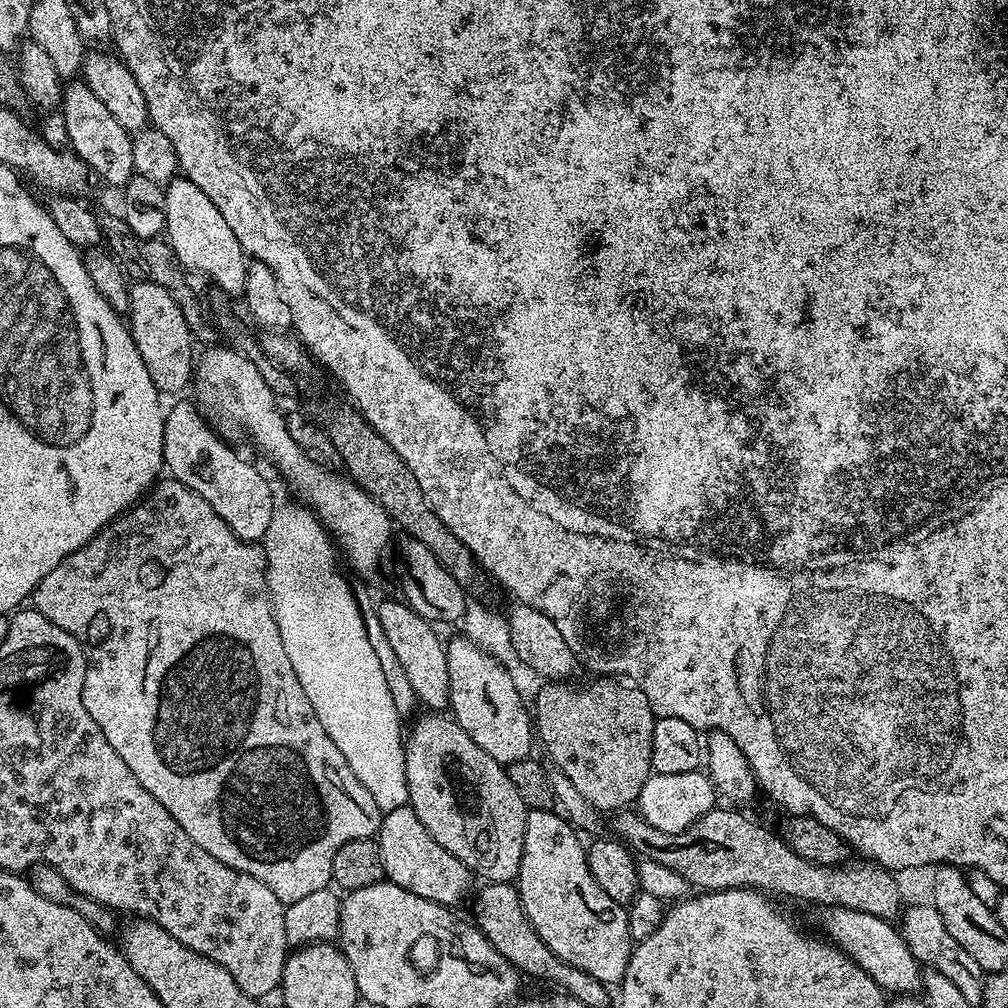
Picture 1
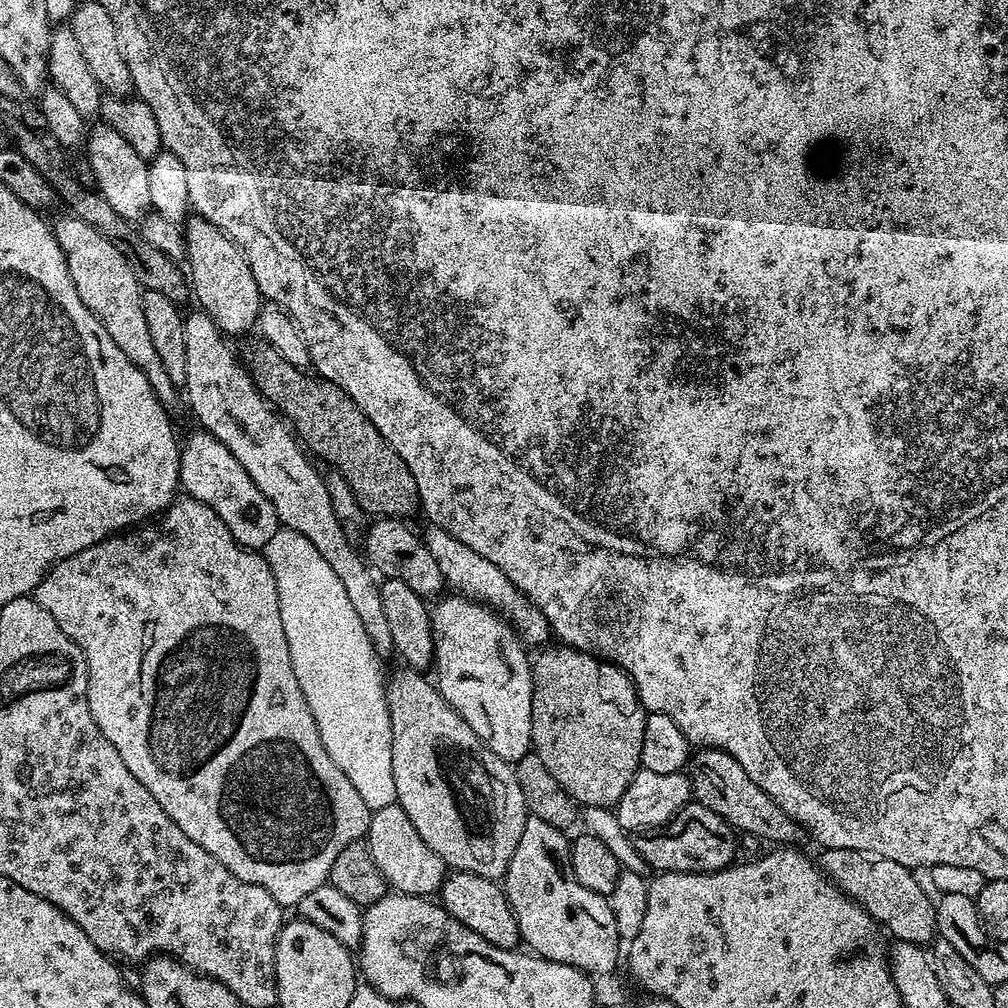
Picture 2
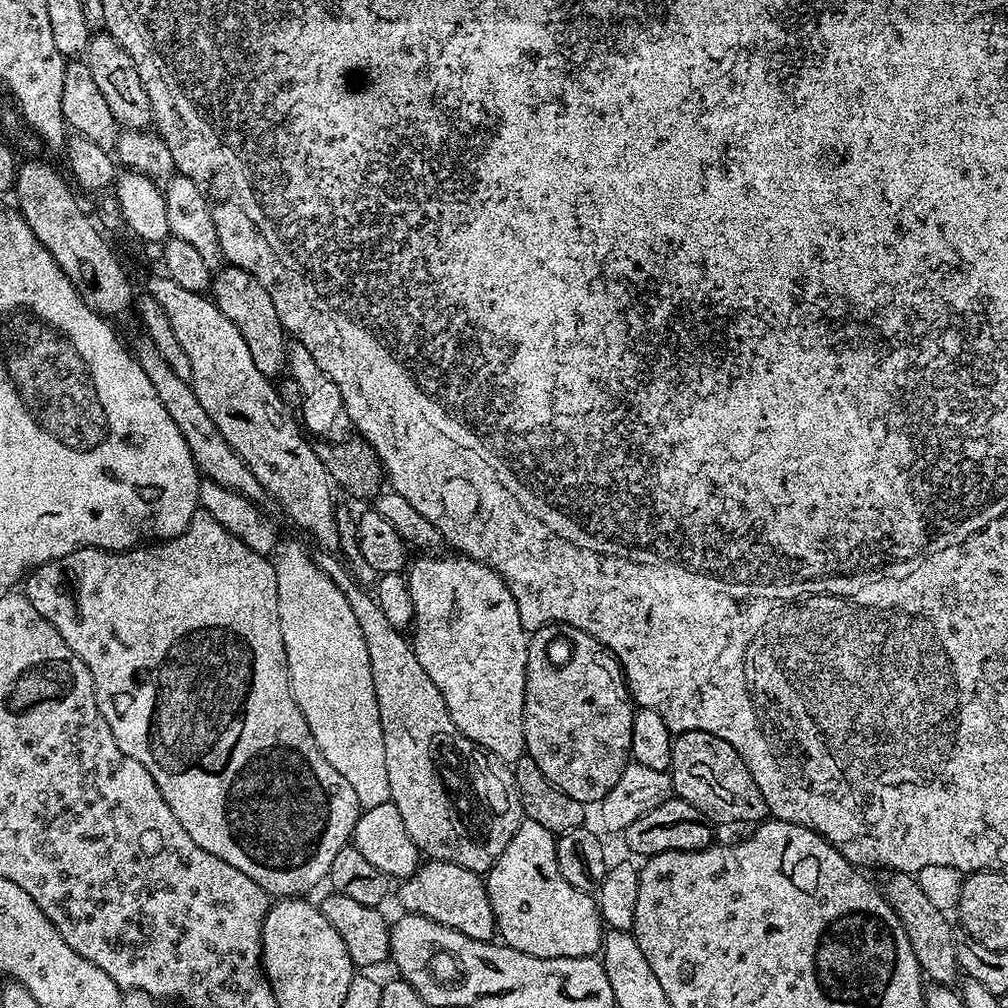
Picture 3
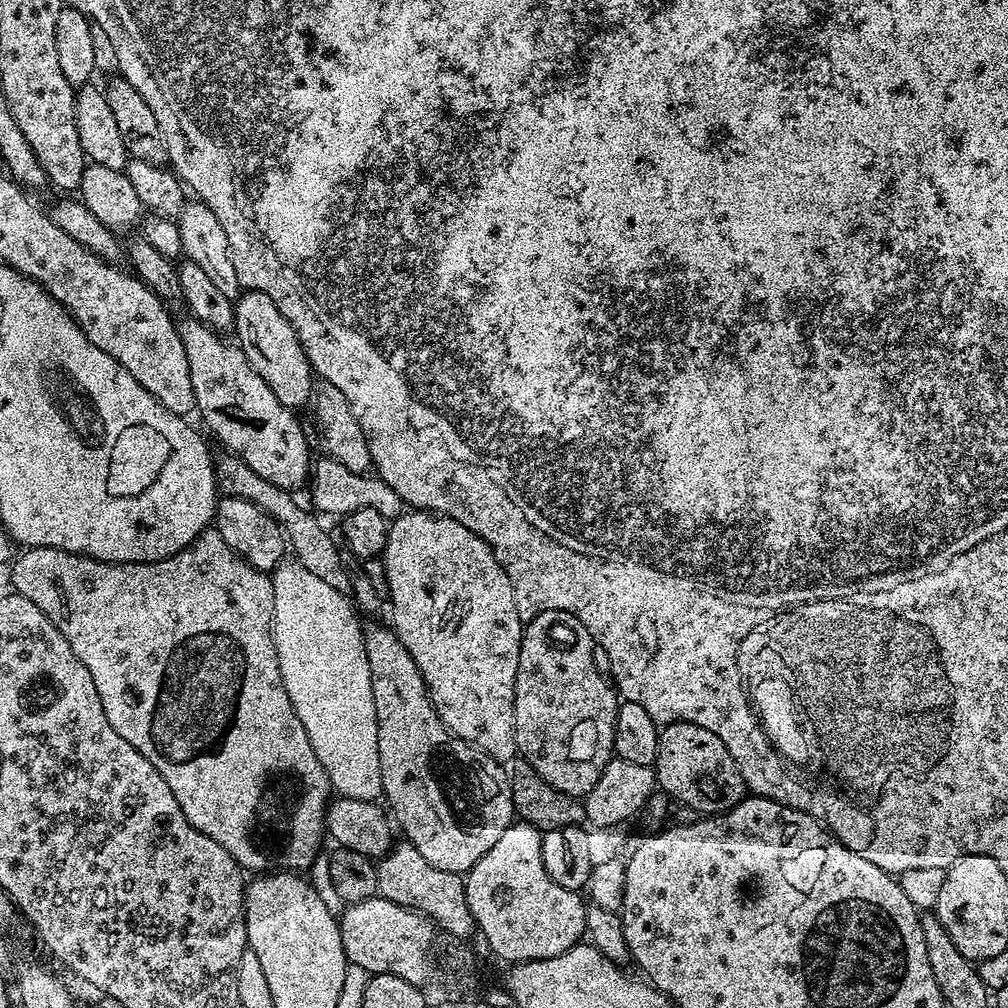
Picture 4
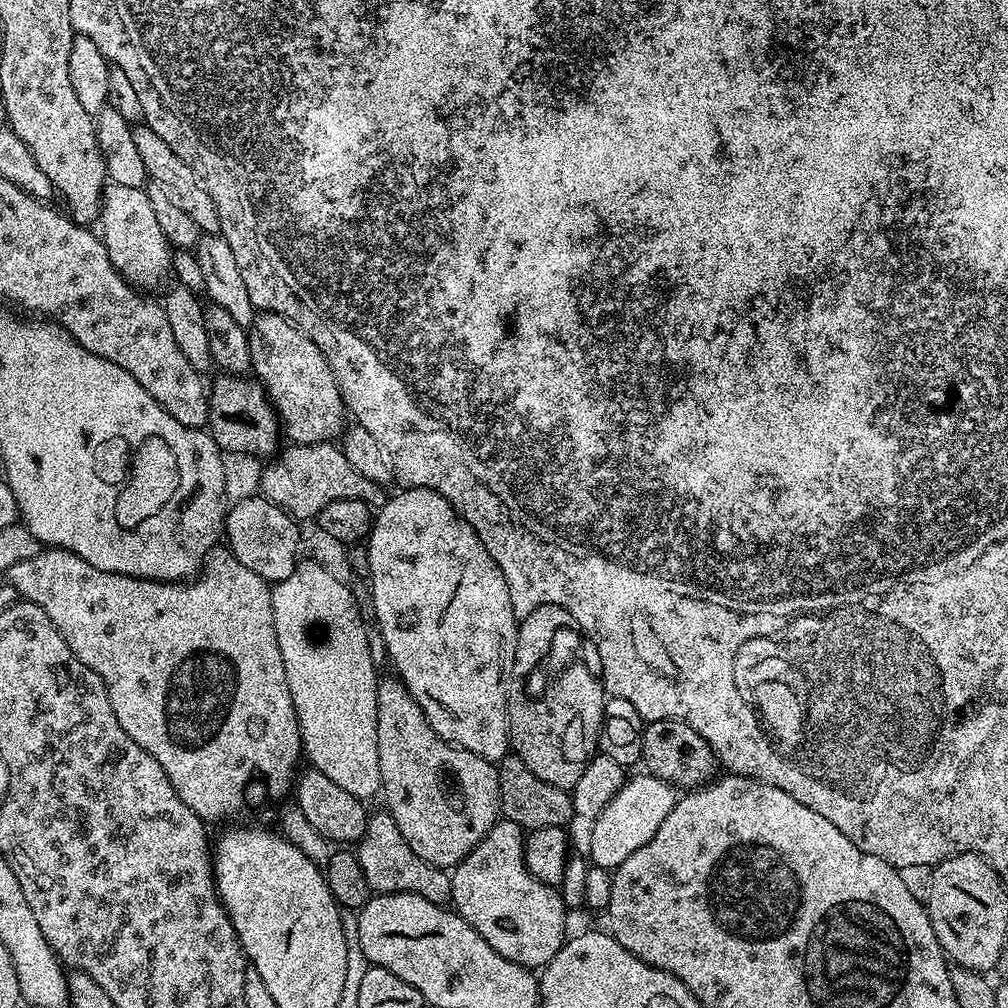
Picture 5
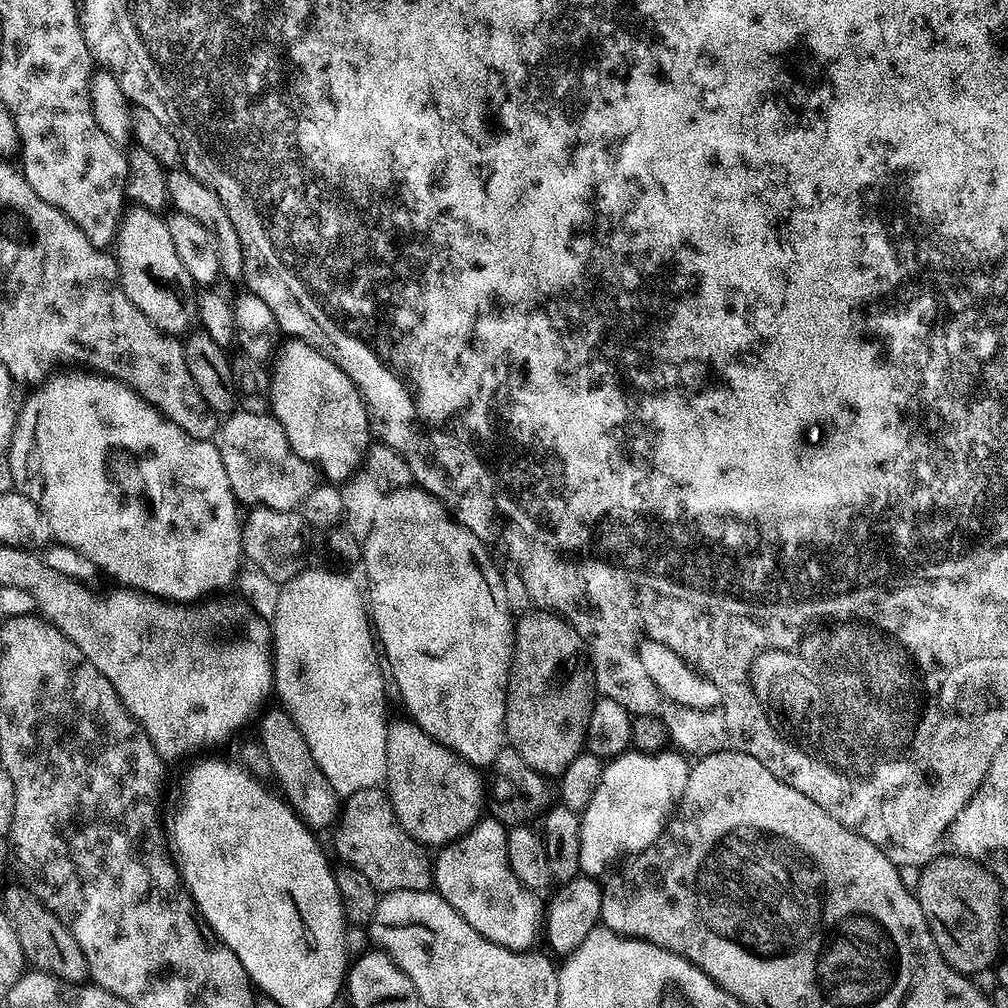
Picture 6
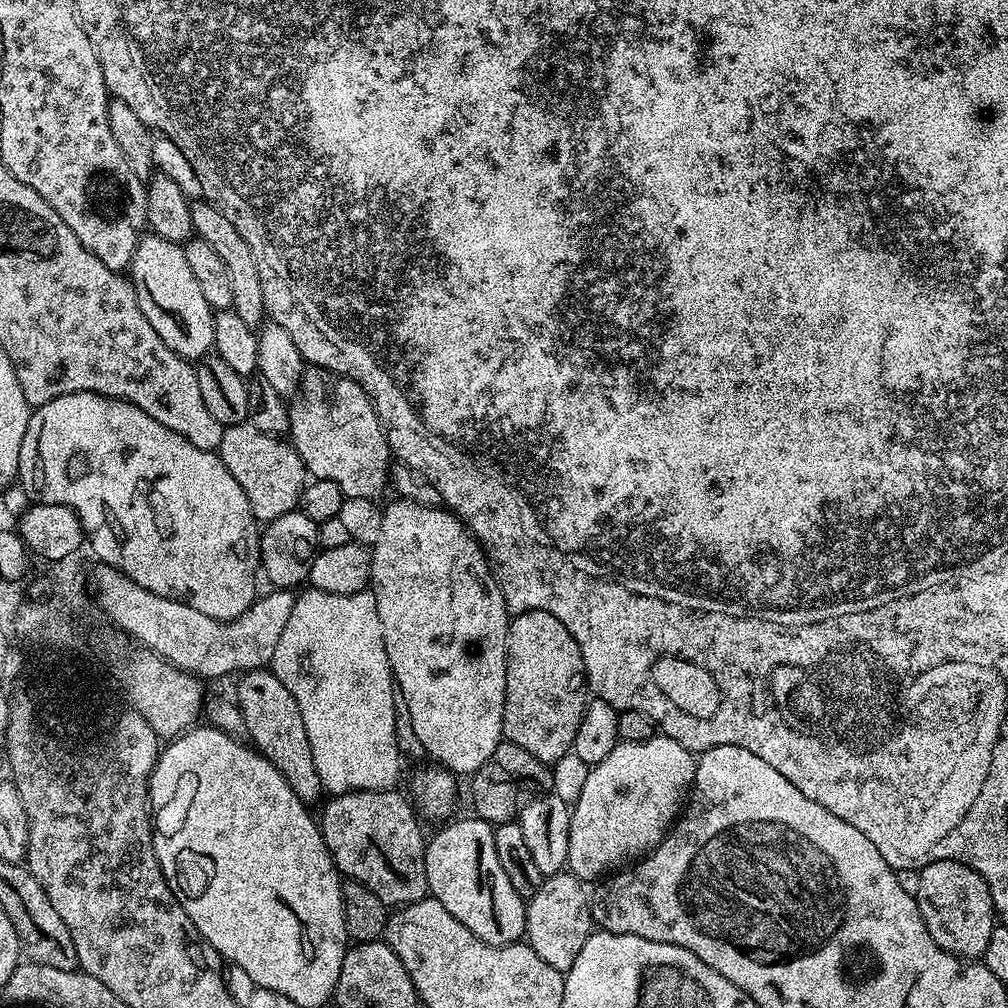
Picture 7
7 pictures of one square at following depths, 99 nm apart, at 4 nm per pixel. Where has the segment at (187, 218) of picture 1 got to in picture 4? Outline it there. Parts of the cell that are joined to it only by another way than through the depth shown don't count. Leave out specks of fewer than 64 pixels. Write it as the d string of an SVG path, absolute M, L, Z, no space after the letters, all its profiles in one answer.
M244 290L235 297L234 305L234 336L250 366L258 370L258 378L262 378L262 382L274 390L274 398L278 398L282 406L293 410L300 410L303 404L305 407L312 399L314 373L294 326L290 326L282 310L274 306L274 298L270 298L270 294Z

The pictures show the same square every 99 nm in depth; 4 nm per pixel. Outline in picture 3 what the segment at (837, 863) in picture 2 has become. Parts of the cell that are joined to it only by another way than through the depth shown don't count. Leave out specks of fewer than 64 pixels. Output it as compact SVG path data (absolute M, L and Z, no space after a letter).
M893 871L888 880L886 895L892 903L892 908L898 914L902 926L906 930L906 938L910 938L910 946L914 946L914 954L920 963L920 971L931 983L946 984L957 983L956 976L961 975L958 954L954 946L956 932L950 921L949 913L937 910L933 903L926 898L922 886L918 886L915 875Z

